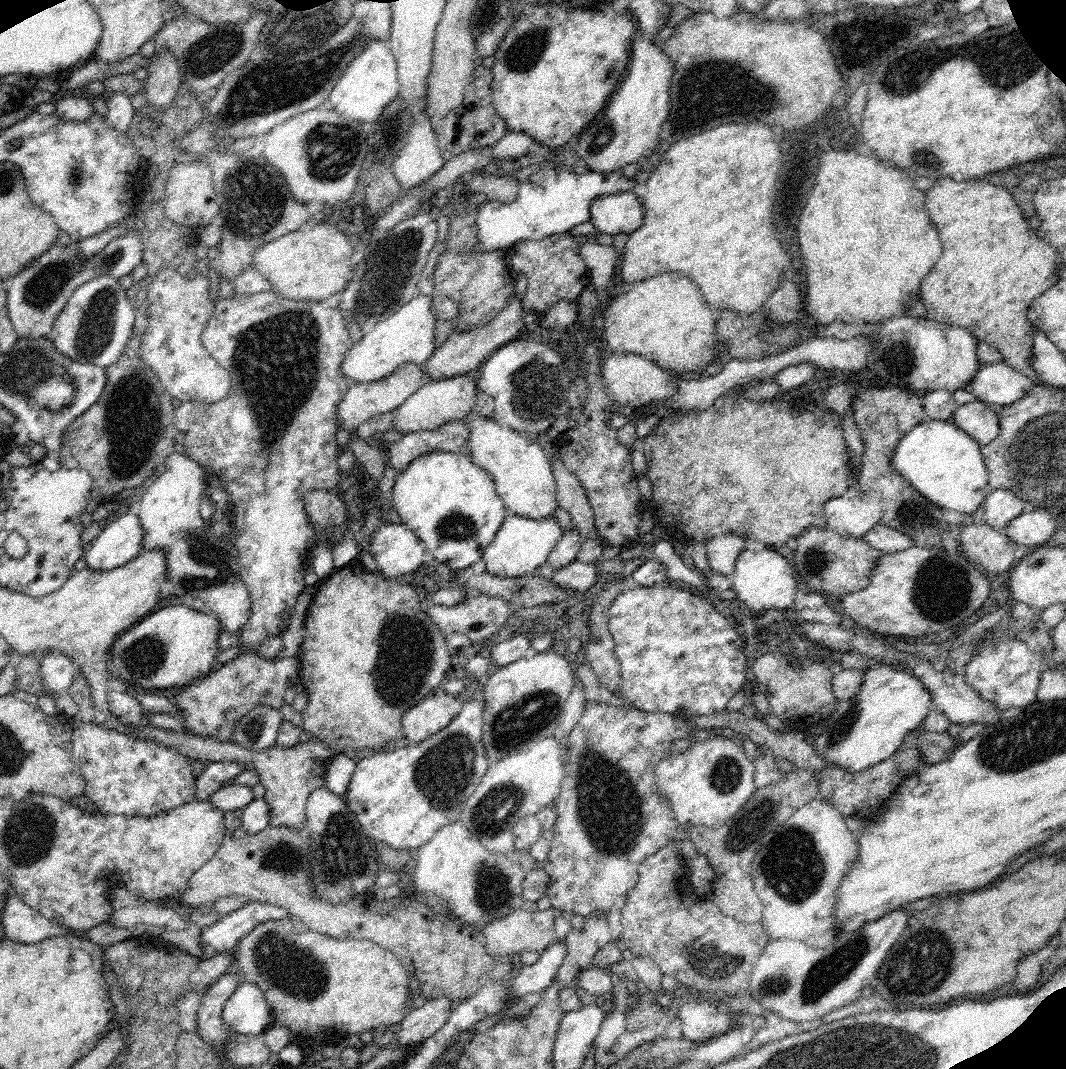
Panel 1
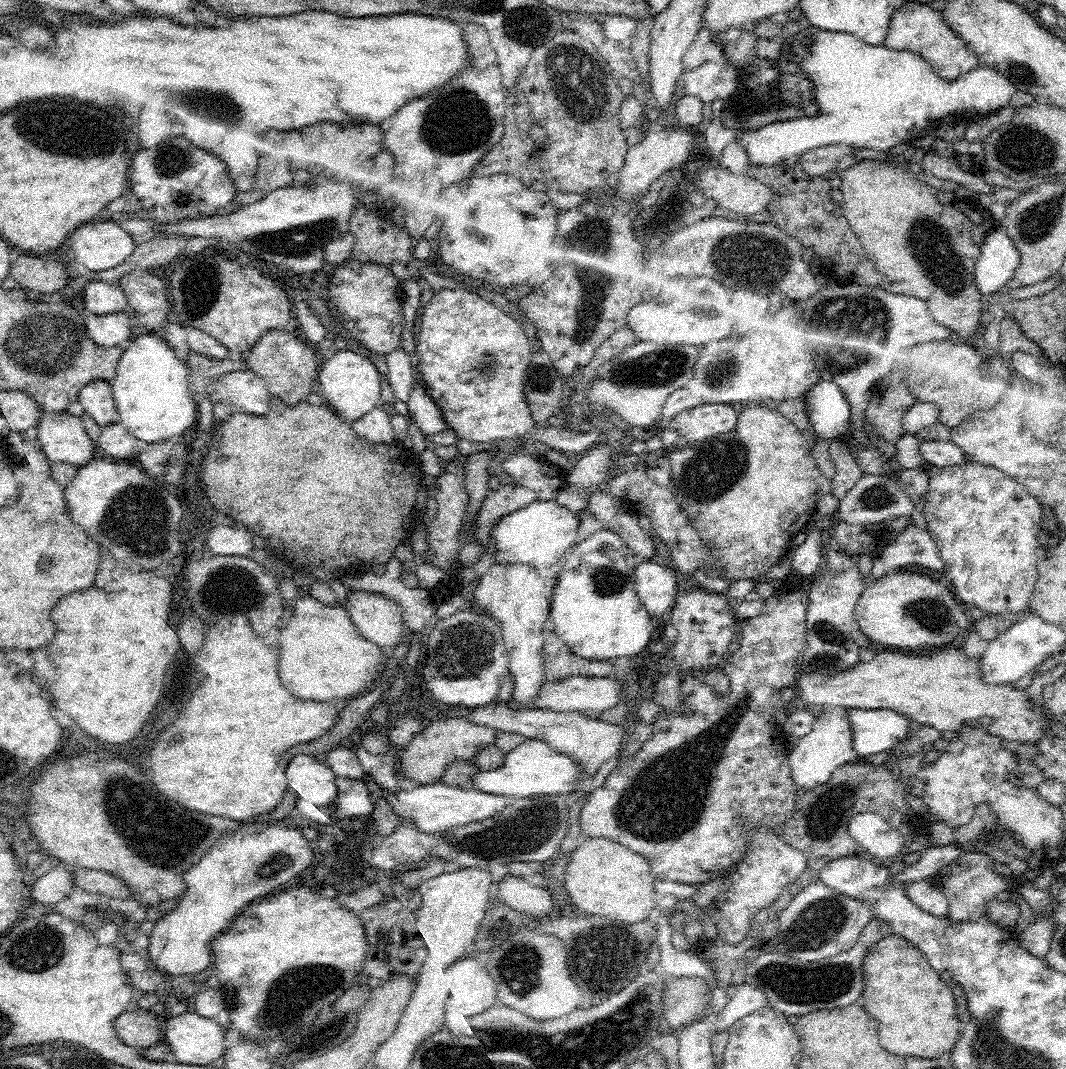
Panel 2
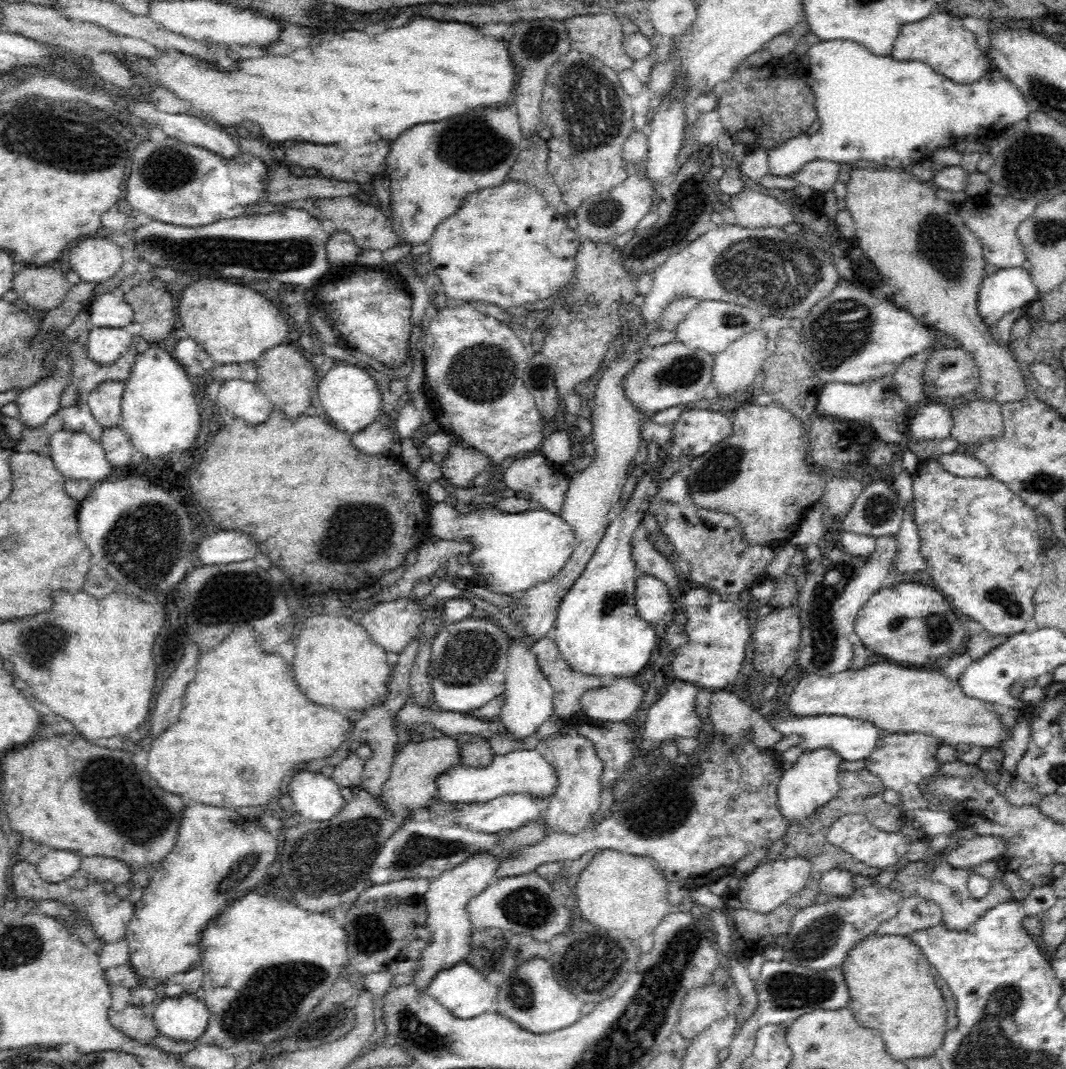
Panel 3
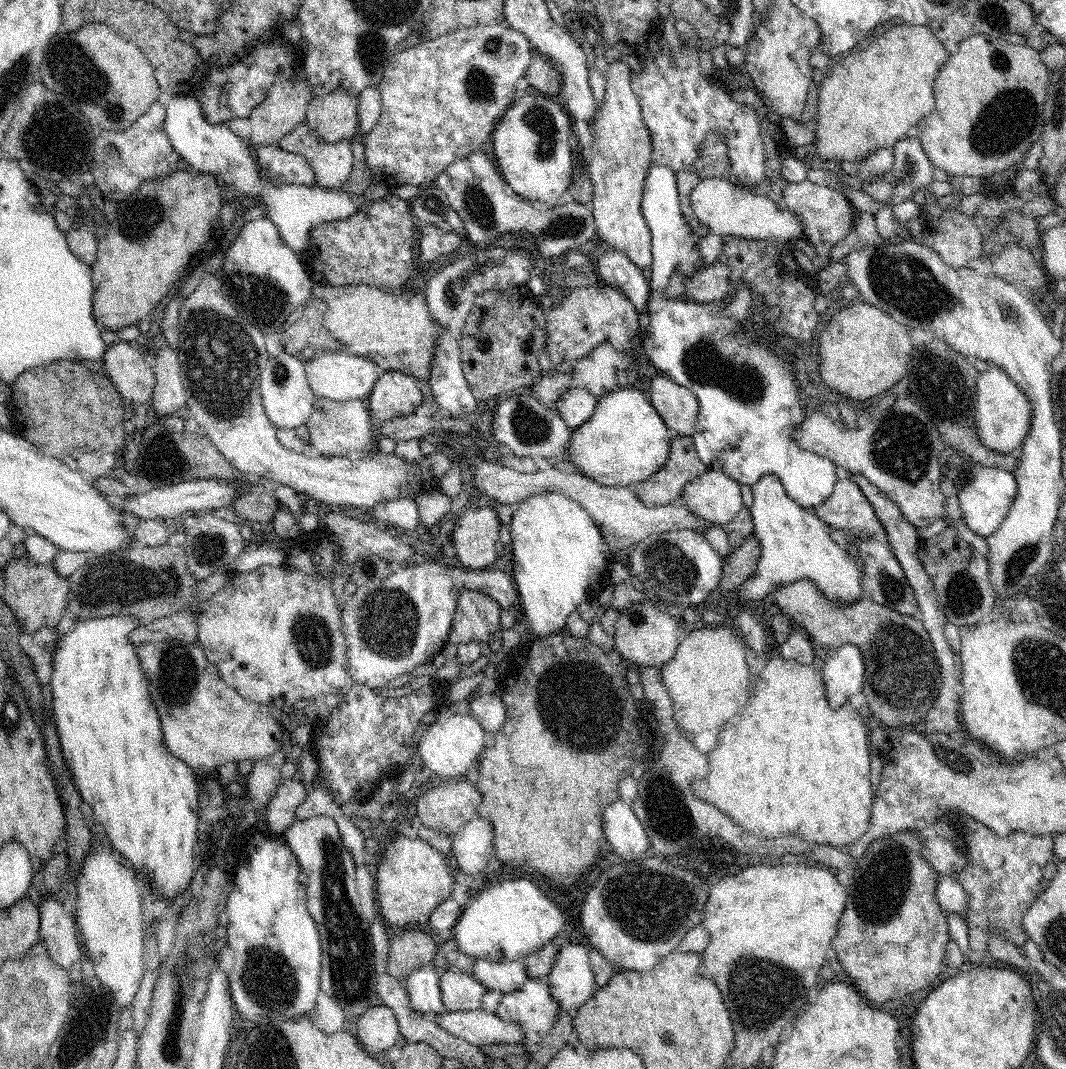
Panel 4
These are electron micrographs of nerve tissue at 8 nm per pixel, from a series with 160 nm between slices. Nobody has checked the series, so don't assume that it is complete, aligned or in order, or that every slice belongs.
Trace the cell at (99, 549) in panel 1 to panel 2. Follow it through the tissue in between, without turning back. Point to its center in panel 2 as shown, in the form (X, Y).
(875, 731)

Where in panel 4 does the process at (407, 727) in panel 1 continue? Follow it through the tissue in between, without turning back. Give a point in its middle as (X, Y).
(394, 396)

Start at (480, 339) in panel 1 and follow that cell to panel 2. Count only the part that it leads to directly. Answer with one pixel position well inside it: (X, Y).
(427, 759)

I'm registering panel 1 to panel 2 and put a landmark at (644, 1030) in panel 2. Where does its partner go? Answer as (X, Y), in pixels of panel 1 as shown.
(190, 150)

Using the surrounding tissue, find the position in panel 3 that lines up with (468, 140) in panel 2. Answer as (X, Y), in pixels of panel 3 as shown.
(482, 151)

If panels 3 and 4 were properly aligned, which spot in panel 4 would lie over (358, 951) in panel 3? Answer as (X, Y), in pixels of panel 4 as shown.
(979, 604)

